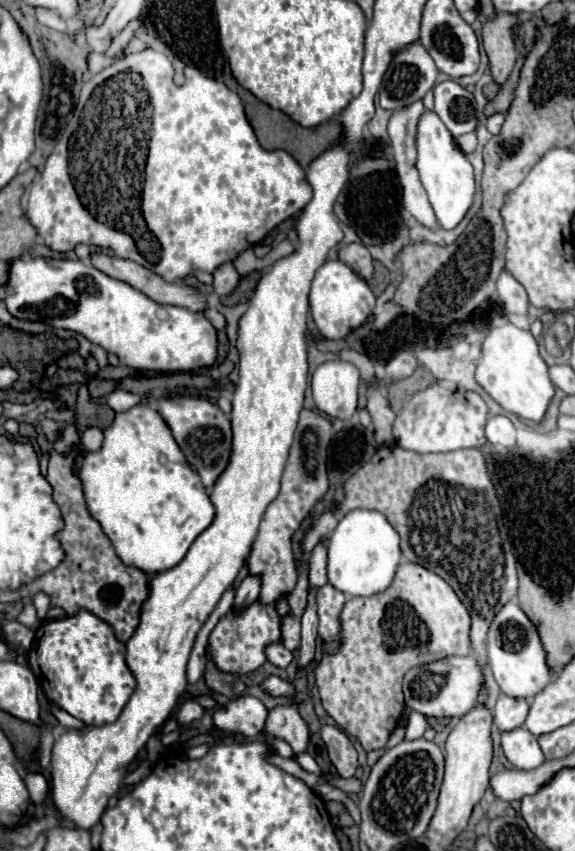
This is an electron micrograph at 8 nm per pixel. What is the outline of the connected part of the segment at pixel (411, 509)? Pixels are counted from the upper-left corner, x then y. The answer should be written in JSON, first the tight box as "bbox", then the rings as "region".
{"bbox":[287,446,517,670],"region":[[[379,446],[373,458],[361,466],[345,484],[345,498],[339,500],[337,504],[329,506],[319,520],[315,522],[313,530],[307,532],[303,540],[303,556],[297,560],[297,574],[299,582],[295,590],[287,596],[287,604],[293,612],[293,616],[301,618],[305,608],[307,608],[307,594],[309,594],[309,552],[317,546],[317,540],[321,536],[333,534],[333,528],[351,510],[357,508],[369,508],[369,510],[379,510],[383,512],[393,528],[401,536],[401,550],[403,556],[409,562],[421,564],[427,570],[435,572],[441,576],[459,596],[459,600],[465,604],[465,608],[471,614],[471,650],[473,656],[479,664],[481,670],[487,666],[487,650],[485,650],[485,640],[487,640],[487,630],[489,624],[493,622],[493,616],[511,600],[517,596],[517,560],[513,556],[513,544],[507,536],[505,524],[503,524],[503,514],[501,506],[493,488],[493,482],[487,472],[487,462],[481,450],[457,450],[457,452],[445,452],[445,454],[419,454],[419,452],[409,452],[397,446]]]}

